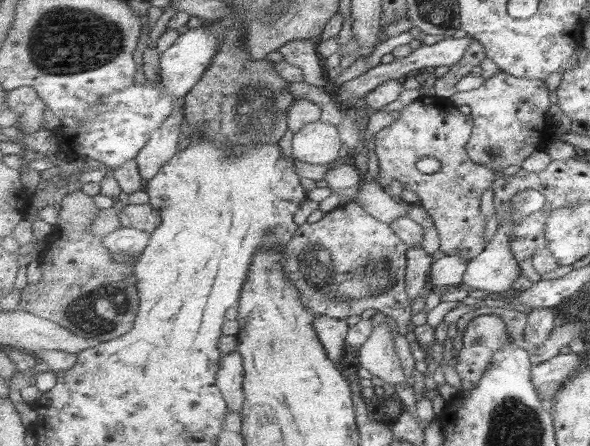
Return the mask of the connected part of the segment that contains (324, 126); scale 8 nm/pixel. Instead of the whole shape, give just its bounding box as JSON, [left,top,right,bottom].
[292,120,344,165]

